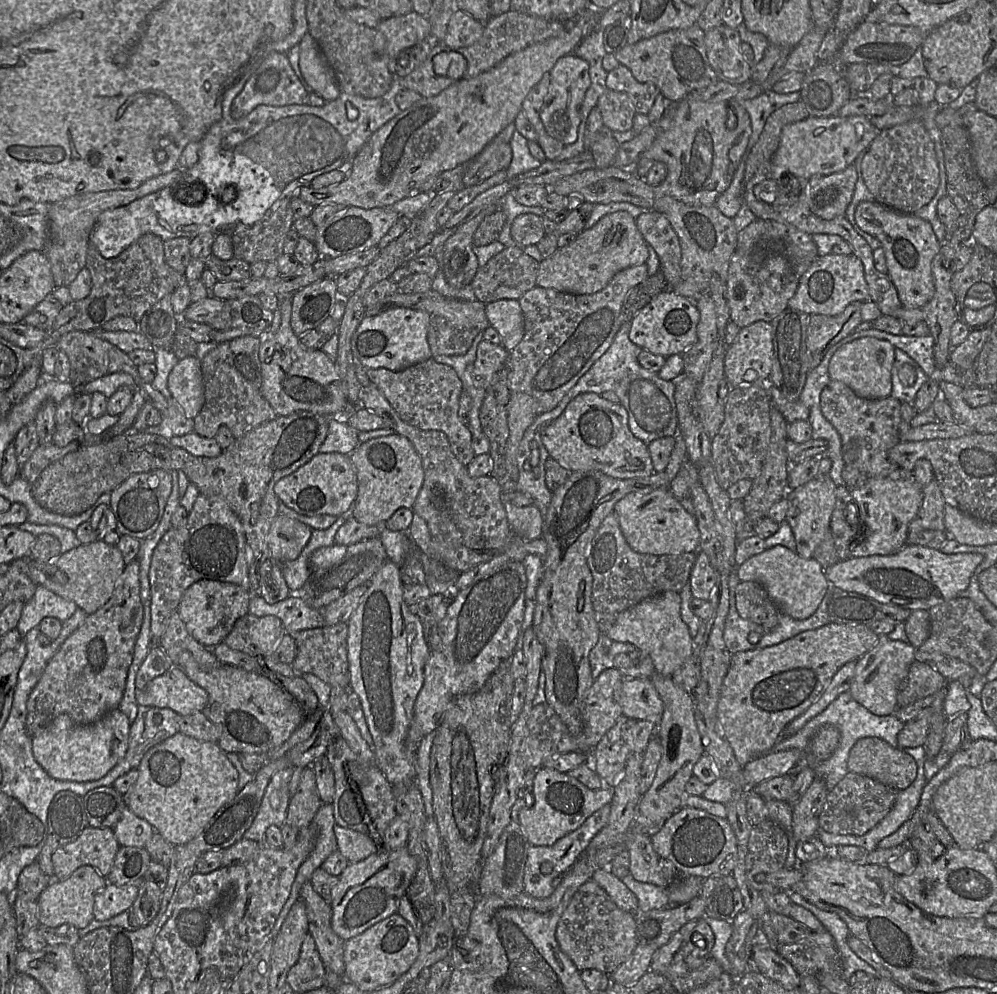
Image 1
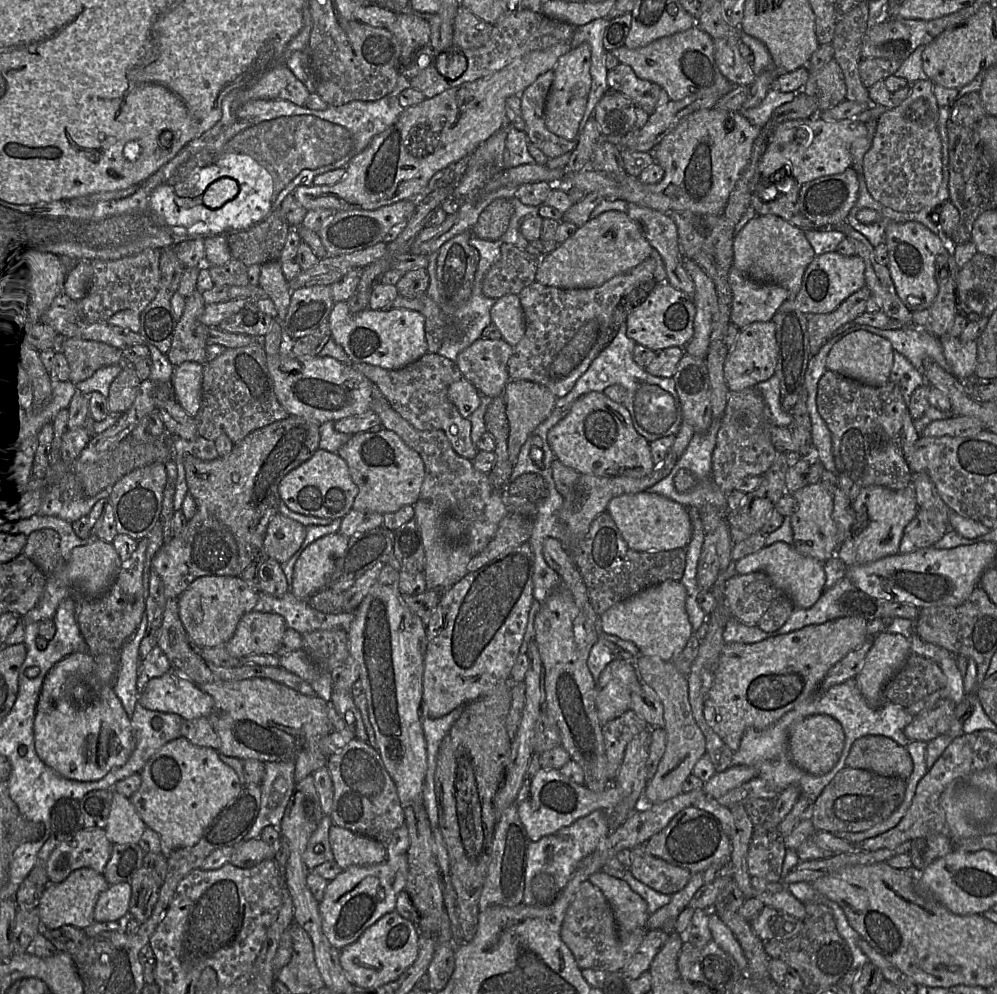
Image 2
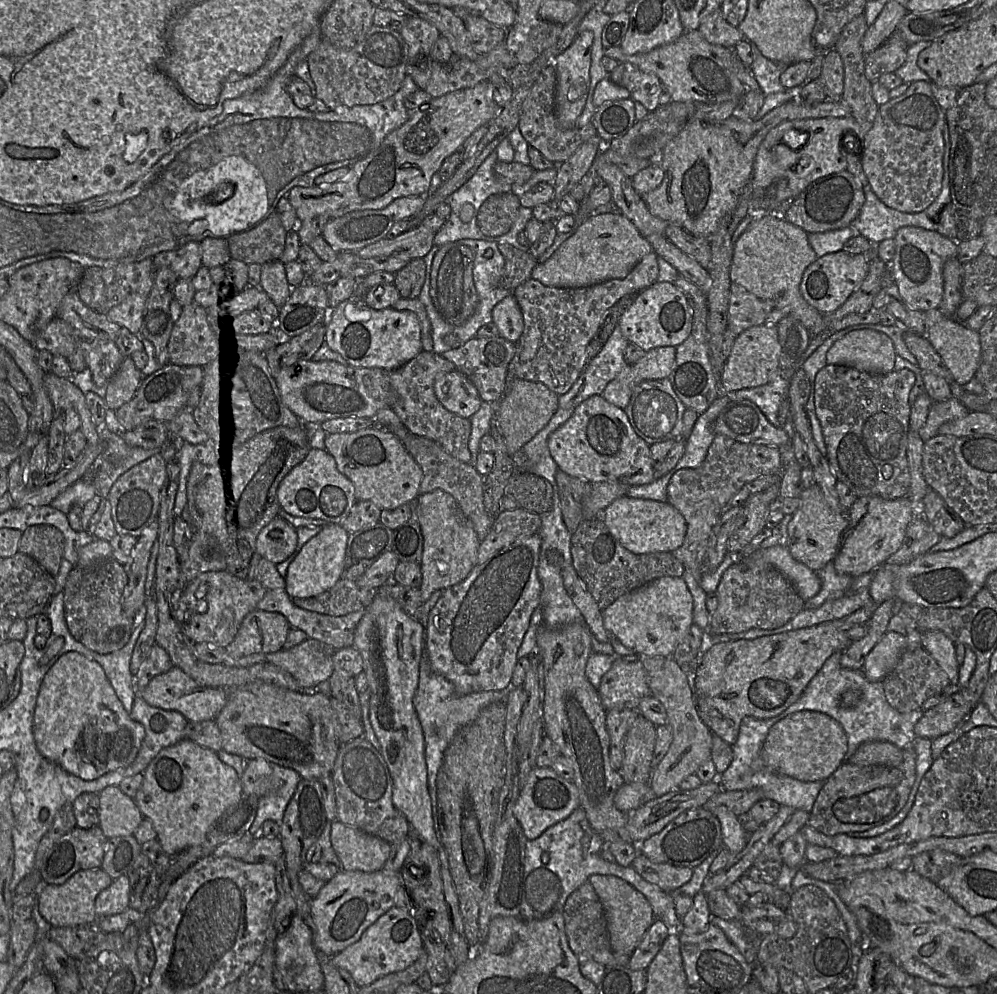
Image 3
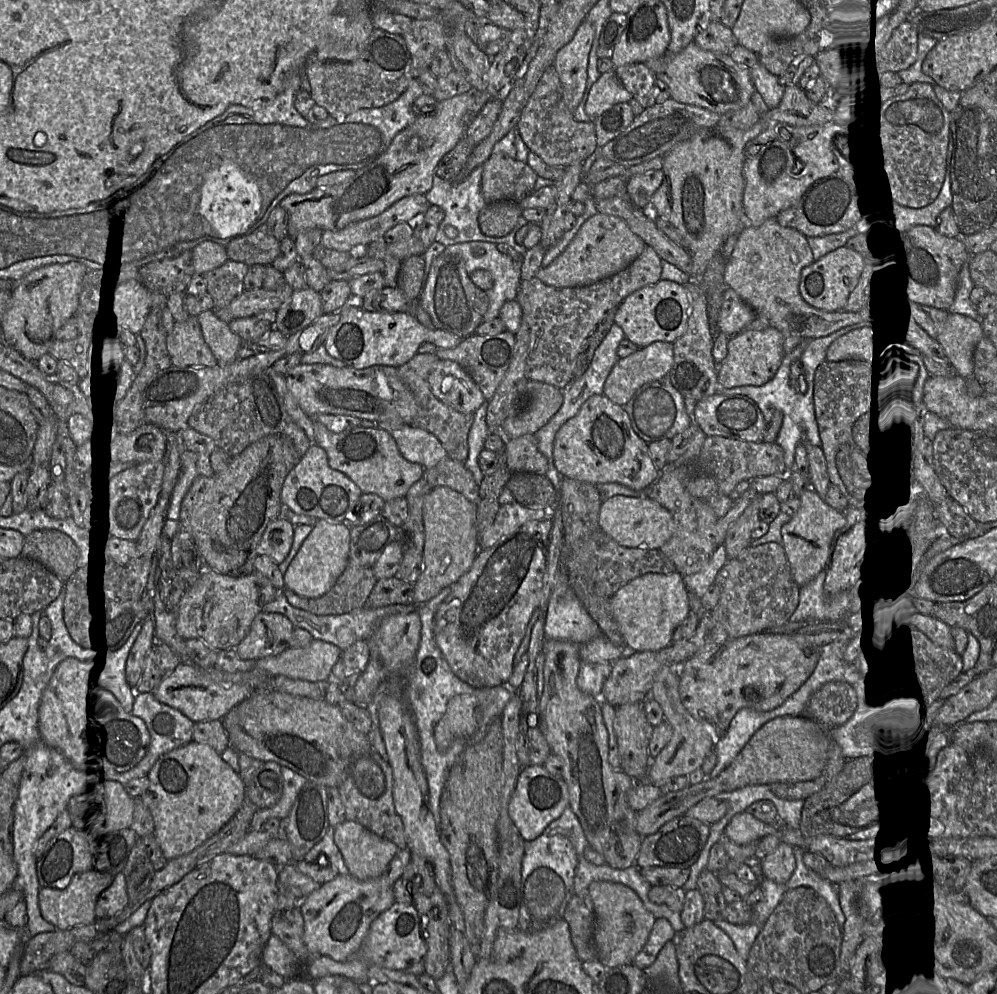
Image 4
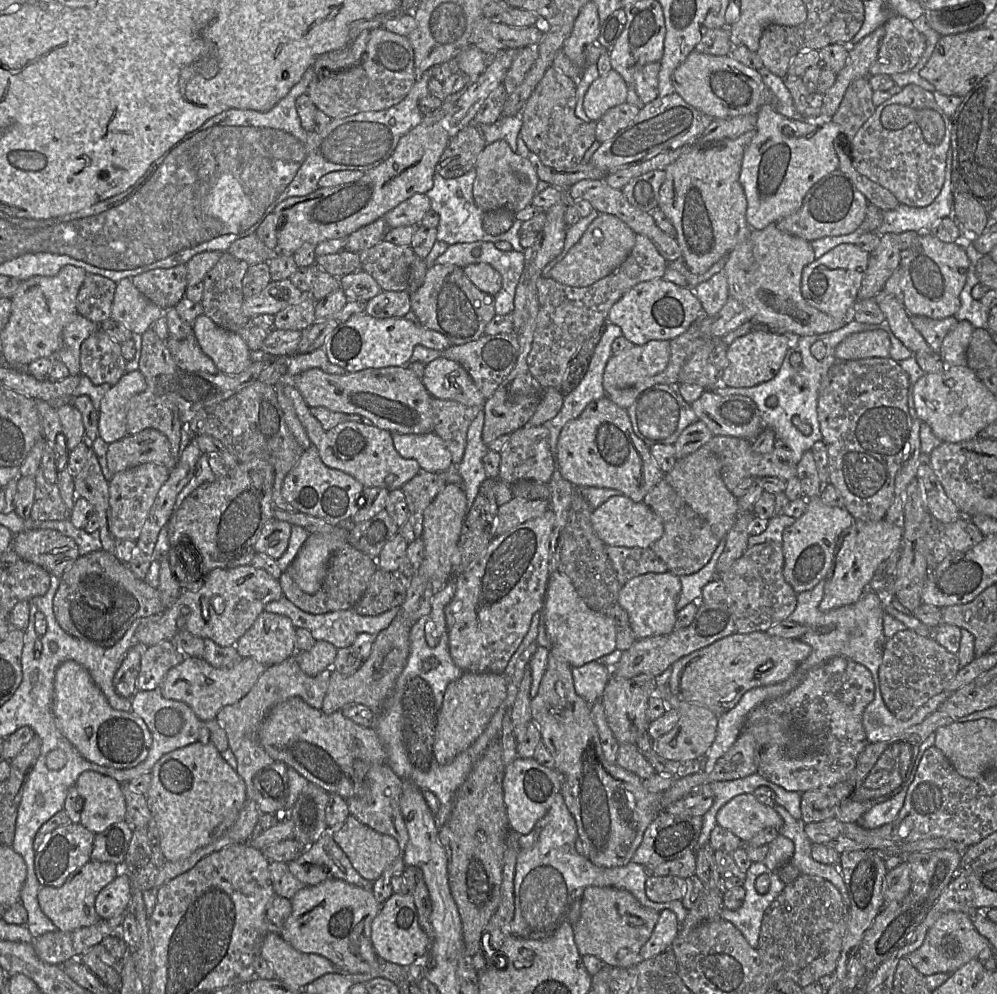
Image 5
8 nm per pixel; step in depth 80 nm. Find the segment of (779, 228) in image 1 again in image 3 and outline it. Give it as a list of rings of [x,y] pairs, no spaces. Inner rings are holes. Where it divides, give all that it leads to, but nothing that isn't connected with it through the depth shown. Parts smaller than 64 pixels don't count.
[[[731,282],[727,329],[737,336],[750,327],[762,325],[774,308],[775,300],[761,299]]]

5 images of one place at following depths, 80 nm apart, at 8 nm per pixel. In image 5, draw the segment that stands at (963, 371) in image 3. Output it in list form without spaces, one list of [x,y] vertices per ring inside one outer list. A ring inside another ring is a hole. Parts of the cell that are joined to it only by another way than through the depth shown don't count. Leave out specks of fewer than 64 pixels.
[[[959,321],[945,336],[939,355],[946,366],[967,366],[966,351],[975,328],[968,321]]]

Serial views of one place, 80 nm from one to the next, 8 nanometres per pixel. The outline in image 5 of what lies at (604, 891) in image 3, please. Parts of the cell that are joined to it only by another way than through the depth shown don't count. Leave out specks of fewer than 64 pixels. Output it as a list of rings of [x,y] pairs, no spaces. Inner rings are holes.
[[[589,886],[581,897],[578,920],[572,925],[574,941],[581,956],[593,955],[609,967],[627,968],[640,961],[640,950],[649,940],[660,913],[642,906],[628,891]]]

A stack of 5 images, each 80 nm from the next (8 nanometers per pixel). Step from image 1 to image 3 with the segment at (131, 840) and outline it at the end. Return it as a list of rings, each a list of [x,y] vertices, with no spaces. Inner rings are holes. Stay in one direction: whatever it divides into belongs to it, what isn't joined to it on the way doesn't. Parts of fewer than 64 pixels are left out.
[[[109,786],[99,793],[99,827],[108,838],[134,835],[144,816],[134,798],[126,795],[119,786]]]

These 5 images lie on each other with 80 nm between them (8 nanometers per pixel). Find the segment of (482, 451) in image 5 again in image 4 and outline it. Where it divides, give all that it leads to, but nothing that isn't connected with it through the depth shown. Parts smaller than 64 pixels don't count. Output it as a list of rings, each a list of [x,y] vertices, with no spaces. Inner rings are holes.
[[[485,401],[473,414],[474,420],[468,434],[468,457],[464,463],[464,466],[473,474],[478,485],[485,477],[479,467],[479,454],[485,449],[484,443],[488,435],[491,434],[486,422],[487,408],[487,401]]]

